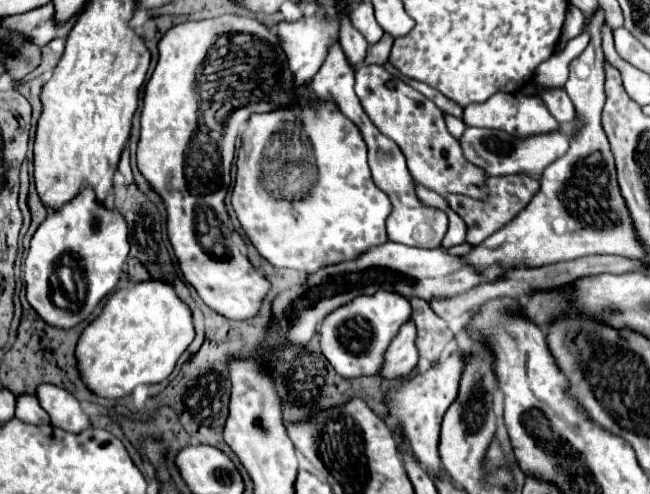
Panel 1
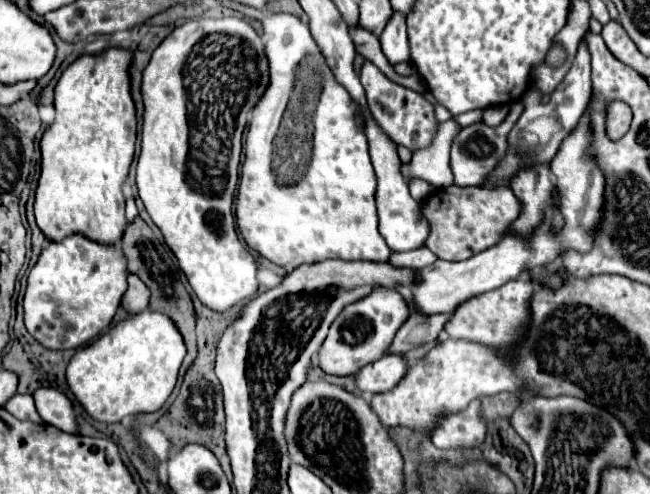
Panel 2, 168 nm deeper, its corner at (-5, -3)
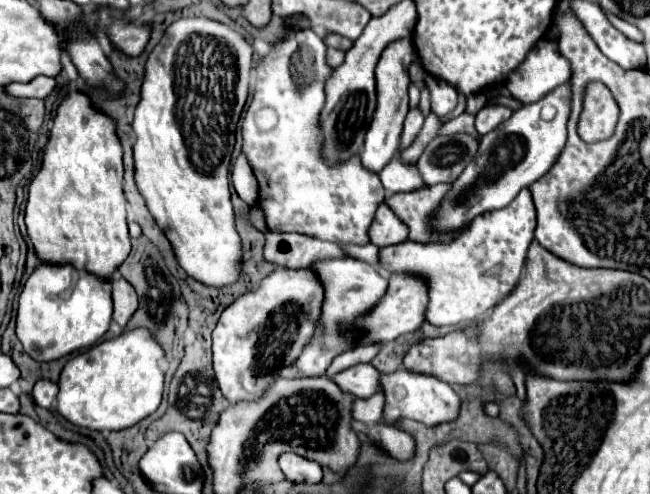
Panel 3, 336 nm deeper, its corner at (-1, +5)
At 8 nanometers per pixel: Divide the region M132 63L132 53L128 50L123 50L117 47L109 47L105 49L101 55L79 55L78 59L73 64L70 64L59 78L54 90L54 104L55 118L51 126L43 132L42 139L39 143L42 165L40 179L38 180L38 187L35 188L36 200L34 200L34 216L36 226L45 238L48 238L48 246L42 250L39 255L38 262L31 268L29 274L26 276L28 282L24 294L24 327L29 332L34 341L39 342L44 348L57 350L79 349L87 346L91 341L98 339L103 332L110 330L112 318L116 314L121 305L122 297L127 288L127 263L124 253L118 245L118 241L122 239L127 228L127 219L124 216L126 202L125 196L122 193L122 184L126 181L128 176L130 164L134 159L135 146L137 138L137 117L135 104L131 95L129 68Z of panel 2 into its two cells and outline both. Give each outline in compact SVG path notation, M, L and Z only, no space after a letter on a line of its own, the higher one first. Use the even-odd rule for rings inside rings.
M109 47L105 49L101 55L79 55L78 59L73 64L70 64L59 78L54 90L54 104L55 118L51 126L43 132L42 139L39 143L42 165L40 179L38 180L38 187L35 188L36 200L34 200L34 216L36 226L47 240L51 242L64 241L65 238L73 235L79 235L87 240L103 244L104 246L111 246L118 244L122 239L127 228L127 219L124 216L126 202L125 196L122 193L122 184L126 181L128 176L130 164L134 159L135 146L137 138L137 117L135 104L131 95L129 68L132 63L132 53L128 50L123 50L117 47Z
M79 235L69 236L64 241L49 241L26 276L28 284L23 298L26 331L44 348L59 352L87 346L110 330L112 318L126 292L128 275L126 258L118 244L104 246Z

